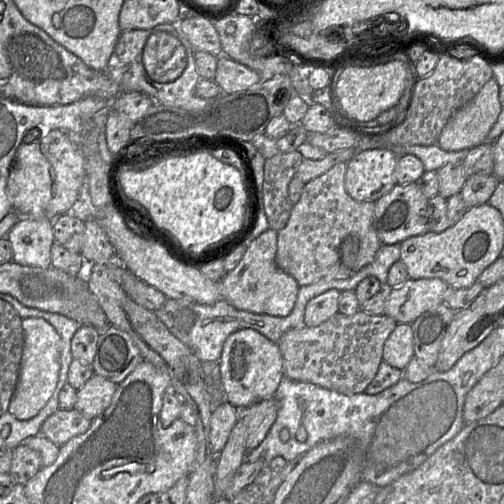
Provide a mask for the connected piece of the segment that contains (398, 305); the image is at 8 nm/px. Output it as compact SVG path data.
M408 278L399 287L390 289L384 314L393 318L397 323L411 324L424 312L442 304L448 288L447 283L440 278Z

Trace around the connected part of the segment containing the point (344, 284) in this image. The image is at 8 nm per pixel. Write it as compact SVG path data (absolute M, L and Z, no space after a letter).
M400 244L381 245L373 262L363 267L353 277L348 279L320 279L313 284L299 287L296 303L291 313L285 317L238 310L225 299L221 299L212 305L199 304L193 299L167 299L161 308L155 311L155 315L176 338L191 349L201 362L219 362L224 342L232 333L241 329L253 329L277 344L280 337L288 330L305 327L304 312L309 300L331 289L351 290L369 276L376 277L384 286L390 267L398 260L400 260Z

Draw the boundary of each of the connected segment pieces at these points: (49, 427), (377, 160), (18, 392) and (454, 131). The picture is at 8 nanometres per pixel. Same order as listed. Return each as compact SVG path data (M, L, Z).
M59 409L43 422L40 434L61 447L69 439L86 432L90 425L91 420L76 409Z
M366 149L347 162L345 189L357 202L376 202L395 185L398 155L388 149Z
M43 318L22 319L24 346L18 382L8 407L8 413L18 420L35 417L52 396L60 371L61 340L55 328Z
M494 77L488 80L475 97L460 108L444 126L437 141L439 147L447 151L458 151L471 149L483 143L502 109L499 90L500 86Z

